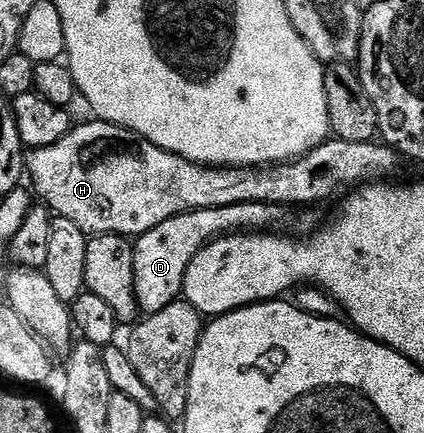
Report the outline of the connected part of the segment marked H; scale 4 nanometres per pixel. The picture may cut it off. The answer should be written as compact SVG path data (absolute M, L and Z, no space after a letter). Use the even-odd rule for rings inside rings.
M90 118L87 124L75 123L60 142L52 146L29 149L26 170L29 179L34 179L33 191L54 216L76 222L80 230L90 236L116 234L127 238L143 236L152 226L176 218L176 214L188 214L192 210L208 210L220 206L236 206L240 202L264 202L265 204L288 204L291 206L318 206L321 200L345 197L351 190L371 182L386 182L398 168L400 157L393 148L382 142L344 142L331 138L318 148L313 148L298 160L285 164L236 168L197 164L183 156L172 154L142 136L110 124L107 120Z

